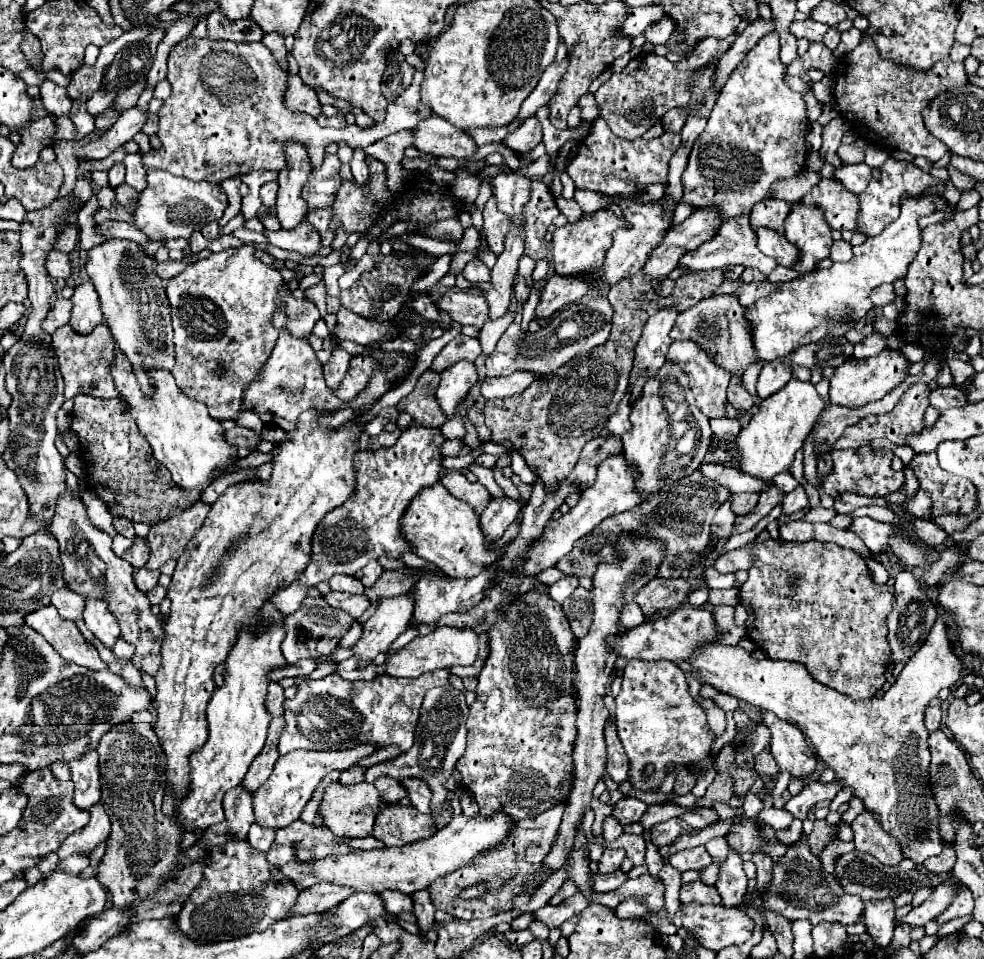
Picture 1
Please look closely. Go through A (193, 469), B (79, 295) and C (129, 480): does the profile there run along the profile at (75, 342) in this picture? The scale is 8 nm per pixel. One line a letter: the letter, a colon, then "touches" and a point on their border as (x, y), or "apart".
A: touches (111, 373)
B: touches (83, 335)
C: touches (95, 396)

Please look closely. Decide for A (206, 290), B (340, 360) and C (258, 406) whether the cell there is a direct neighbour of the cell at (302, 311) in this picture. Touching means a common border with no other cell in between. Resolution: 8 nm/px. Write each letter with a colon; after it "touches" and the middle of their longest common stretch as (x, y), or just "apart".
A: touches (277, 293)
B: apart
C: touches (293, 336)

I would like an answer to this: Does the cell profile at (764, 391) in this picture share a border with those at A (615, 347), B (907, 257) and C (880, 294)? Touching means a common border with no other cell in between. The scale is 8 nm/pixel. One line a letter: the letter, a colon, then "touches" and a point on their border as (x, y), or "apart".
A: apart
B: touches (775, 359)
C: apart

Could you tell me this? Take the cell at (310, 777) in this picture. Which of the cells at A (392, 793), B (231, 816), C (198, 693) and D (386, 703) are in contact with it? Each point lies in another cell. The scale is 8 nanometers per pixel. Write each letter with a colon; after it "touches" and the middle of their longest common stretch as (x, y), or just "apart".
A: apart
B: touches (252, 807)
C: apart
D: touches (333, 749)

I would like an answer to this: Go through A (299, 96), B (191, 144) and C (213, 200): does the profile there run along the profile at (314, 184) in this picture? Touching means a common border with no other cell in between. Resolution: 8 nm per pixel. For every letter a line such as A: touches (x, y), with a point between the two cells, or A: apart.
A: apart
B: touches (320, 162)
C: apart

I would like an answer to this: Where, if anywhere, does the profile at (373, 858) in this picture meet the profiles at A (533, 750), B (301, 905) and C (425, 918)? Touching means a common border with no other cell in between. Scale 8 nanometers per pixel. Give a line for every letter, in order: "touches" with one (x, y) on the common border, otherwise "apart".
A: touches (498, 813)
B: touches (335, 884)
C: touches (419, 891)

